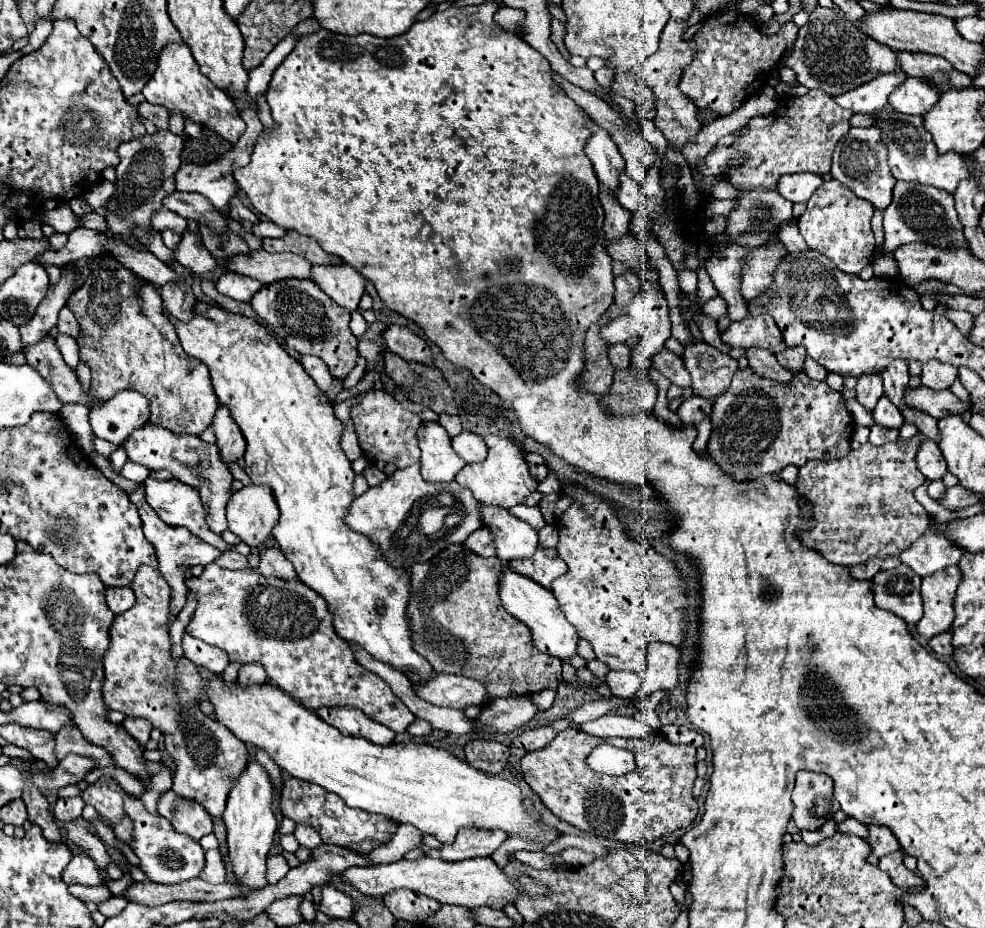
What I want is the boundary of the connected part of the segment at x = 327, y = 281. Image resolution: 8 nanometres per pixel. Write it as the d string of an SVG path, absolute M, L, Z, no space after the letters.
M333 265L333 267L315 267L313 281L341 307L355 311L365 293L365 281L359 271L351 265Z

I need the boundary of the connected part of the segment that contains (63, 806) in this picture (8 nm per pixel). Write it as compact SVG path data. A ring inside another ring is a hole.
M69 797L69 799L59 799L53 813L59 821L67 823L67 821L75 821L81 817L81 811L83 811L85 803L81 797Z

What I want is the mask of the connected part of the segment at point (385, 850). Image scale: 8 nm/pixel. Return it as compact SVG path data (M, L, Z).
M399 825L397 833L393 835L393 839L387 845L377 847L377 851L371 851L367 855L367 859L371 861L369 865L381 865L381 863L399 861L407 851L415 849L419 843L421 843L421 831L417 831L417 827Z

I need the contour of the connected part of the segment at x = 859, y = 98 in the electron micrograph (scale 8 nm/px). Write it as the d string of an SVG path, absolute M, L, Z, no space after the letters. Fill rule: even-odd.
M899 67L895 73L889 75L879 75L869 83L863 83L859 87L855 87L853 91L847 91L843 95L837 95L835 101L845 107L851 109L853 113L869 113L875 109L881 109L887 105L889 95L901 85L905 83L907 75L905 71Z

